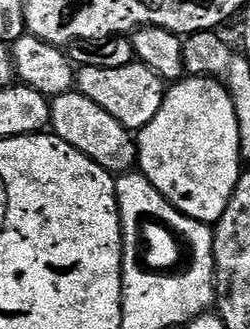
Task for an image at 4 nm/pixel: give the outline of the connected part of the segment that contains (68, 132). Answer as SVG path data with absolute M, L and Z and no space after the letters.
M78 90L66 92L51 100L49 128L57 138L81 150L85 158L97 162L97 166L101 166L106 172L120 174L119 172L128 171L127 173L130 173L136 167L139 150L133 133L125 126L121 126L111 114L101 110L101 106L85 98L85 94L81 94Z

